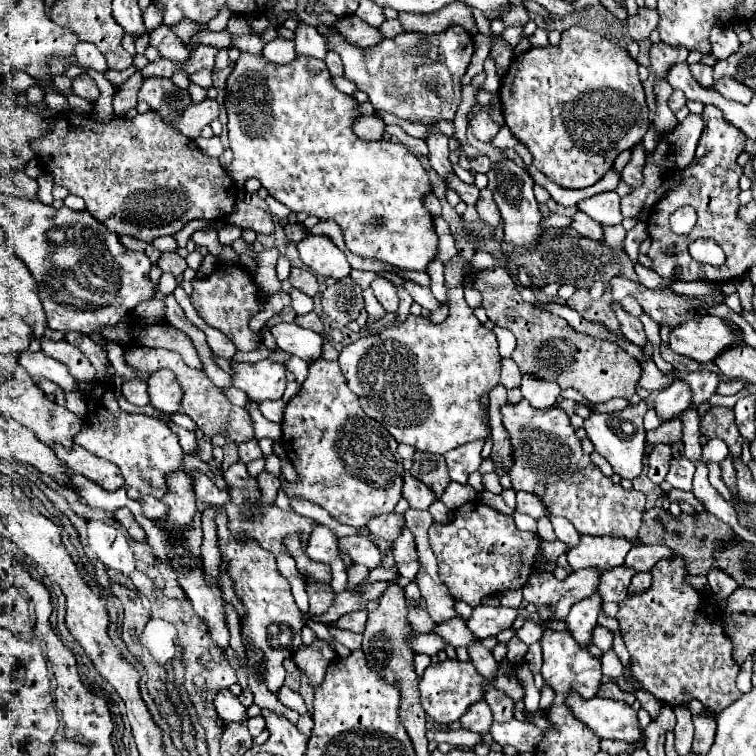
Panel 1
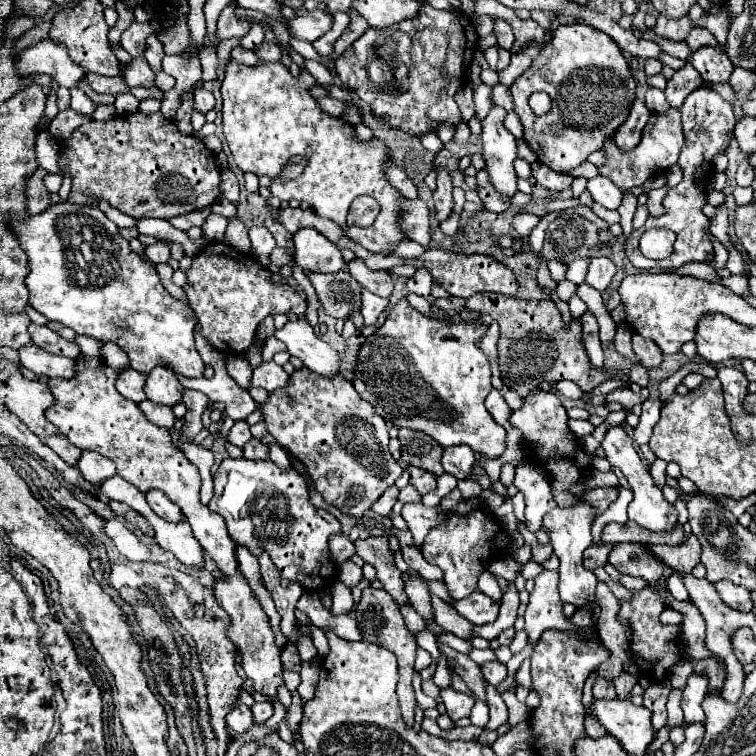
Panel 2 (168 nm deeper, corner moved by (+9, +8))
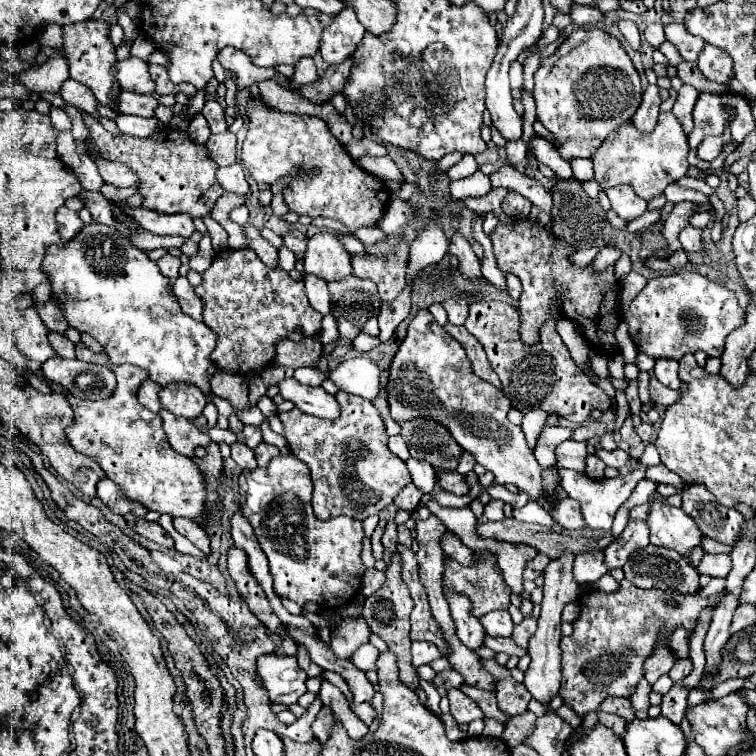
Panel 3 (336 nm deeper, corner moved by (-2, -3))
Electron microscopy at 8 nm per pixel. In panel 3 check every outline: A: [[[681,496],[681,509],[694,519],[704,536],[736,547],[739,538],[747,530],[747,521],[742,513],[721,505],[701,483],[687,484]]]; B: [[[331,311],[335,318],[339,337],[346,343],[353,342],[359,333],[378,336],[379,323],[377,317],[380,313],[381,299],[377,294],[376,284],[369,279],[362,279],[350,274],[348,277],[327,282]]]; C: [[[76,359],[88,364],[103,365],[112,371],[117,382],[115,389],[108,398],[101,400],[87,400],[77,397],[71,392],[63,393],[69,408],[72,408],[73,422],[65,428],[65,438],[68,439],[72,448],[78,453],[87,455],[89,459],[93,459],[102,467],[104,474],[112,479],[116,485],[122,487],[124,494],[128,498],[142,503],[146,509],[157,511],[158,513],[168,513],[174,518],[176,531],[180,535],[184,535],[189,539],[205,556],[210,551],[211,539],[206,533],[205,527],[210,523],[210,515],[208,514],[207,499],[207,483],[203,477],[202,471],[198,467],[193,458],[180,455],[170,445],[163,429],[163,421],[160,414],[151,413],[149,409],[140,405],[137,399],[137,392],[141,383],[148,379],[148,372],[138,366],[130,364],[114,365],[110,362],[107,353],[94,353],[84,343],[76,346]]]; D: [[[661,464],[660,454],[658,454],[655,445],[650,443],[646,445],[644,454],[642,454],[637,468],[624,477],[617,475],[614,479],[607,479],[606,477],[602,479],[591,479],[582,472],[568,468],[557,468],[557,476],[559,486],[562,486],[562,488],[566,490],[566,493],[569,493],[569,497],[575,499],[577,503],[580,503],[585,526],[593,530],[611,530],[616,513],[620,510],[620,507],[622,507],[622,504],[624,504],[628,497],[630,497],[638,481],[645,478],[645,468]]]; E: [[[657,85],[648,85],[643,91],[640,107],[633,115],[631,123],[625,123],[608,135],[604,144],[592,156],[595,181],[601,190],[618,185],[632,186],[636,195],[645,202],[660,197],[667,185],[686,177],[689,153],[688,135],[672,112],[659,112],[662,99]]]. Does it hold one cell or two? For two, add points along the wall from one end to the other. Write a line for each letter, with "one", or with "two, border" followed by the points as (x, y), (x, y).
A: one
B: one
C: two, border (173, 517), (186, 516), (204, 527)
D: one
E: two, border (659, 112), (657, 123), (649, 133), (642, 133), (632, 122)

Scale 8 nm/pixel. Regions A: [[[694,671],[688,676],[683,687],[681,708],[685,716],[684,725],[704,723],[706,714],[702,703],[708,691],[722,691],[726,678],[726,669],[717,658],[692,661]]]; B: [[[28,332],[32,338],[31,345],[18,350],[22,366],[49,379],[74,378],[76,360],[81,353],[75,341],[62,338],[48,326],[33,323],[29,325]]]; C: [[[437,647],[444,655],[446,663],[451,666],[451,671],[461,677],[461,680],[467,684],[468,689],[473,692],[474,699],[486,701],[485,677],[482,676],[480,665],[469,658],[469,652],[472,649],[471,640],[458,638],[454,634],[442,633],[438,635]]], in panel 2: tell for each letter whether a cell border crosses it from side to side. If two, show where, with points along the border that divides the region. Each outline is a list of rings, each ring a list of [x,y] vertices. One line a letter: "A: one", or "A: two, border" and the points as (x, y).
A: two, border (693, 671), (701, 673), (705, 677), (708, 690)
B: two, border (32, 343), (51, 353), (65, 355), (75, 360)
C: two, border (439, 642), (444, 642), (455, 650), (468, 655)

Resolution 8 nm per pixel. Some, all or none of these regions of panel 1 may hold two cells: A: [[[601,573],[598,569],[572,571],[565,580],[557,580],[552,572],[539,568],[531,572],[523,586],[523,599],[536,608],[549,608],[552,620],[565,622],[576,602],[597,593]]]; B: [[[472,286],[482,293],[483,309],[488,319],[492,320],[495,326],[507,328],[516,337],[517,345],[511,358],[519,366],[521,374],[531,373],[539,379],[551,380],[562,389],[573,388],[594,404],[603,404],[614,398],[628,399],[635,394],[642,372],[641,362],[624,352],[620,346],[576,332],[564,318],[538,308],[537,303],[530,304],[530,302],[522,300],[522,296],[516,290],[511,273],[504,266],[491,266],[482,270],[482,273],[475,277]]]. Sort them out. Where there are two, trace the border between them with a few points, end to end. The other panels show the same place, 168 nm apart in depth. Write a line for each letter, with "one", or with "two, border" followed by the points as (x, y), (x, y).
A: one
B: one

